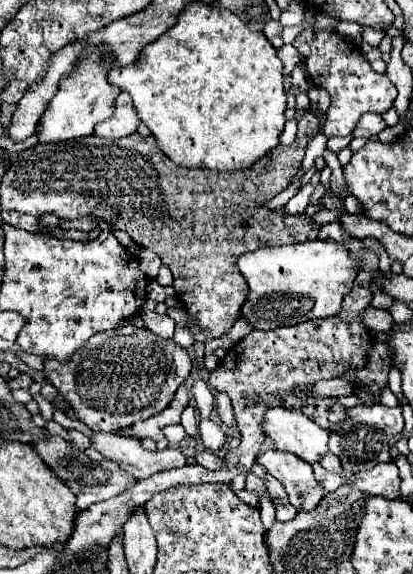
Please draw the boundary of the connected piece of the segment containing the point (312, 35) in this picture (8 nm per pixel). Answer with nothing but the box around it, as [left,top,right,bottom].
[293,20,397,138]

